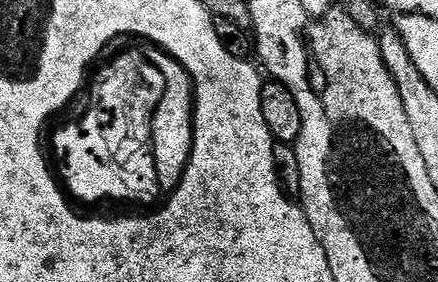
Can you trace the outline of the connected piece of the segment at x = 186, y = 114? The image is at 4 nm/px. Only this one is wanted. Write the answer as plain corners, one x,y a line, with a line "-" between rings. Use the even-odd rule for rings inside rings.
151,43
151,65
155,69
163,69
165,79
167,79
167,93
165,101
157,113
155,121
155,155
157,155
157,167
159,171
172,177
174,175
185,174
185,157
189,151
189,143
193,143
195,127
197,123
197,75
191,71
187,63
182,64
171,47
166,47
163,43

